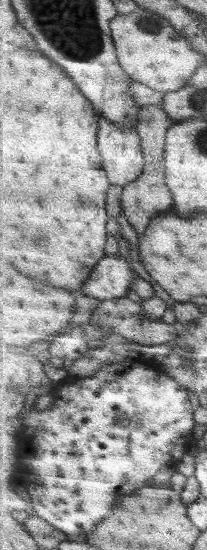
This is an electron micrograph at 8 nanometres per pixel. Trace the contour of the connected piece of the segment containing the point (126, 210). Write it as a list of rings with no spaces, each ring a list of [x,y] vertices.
[[[164,162],[147,163],[143,176],[124,187],[123,213],[138,232],[144,234],[150,222],[174,206],[174,194],[167,185],[167,168]]]

